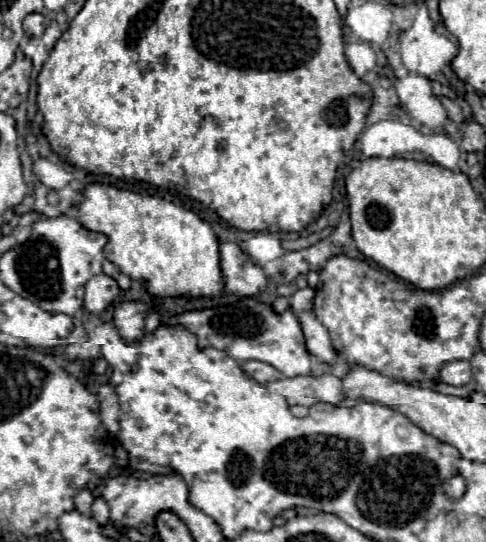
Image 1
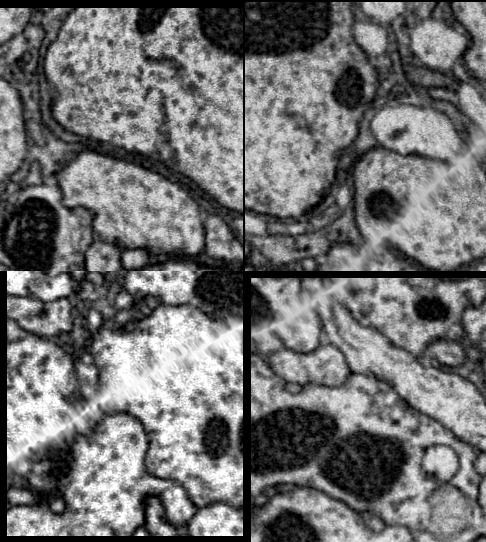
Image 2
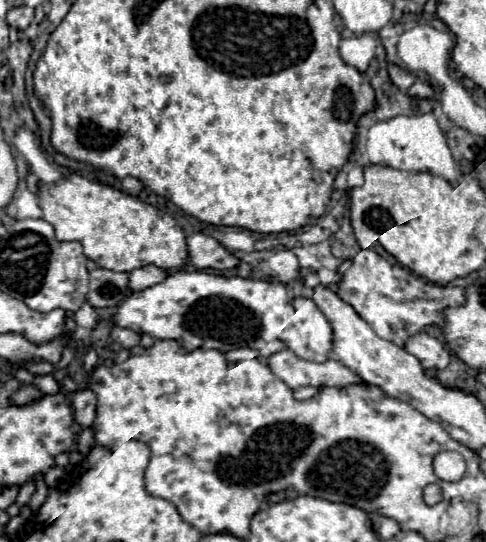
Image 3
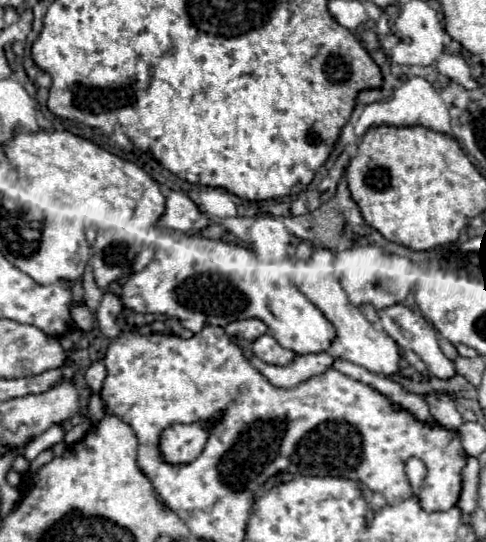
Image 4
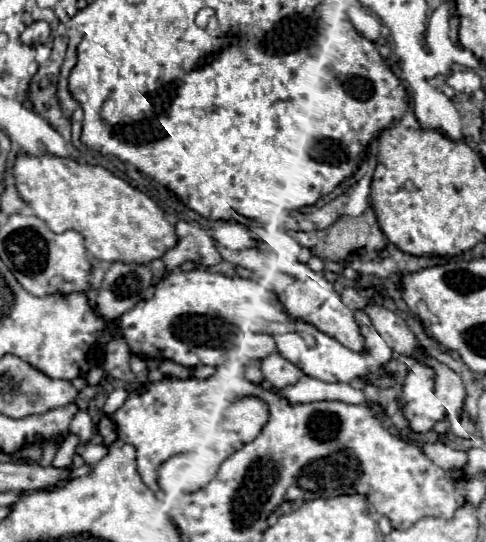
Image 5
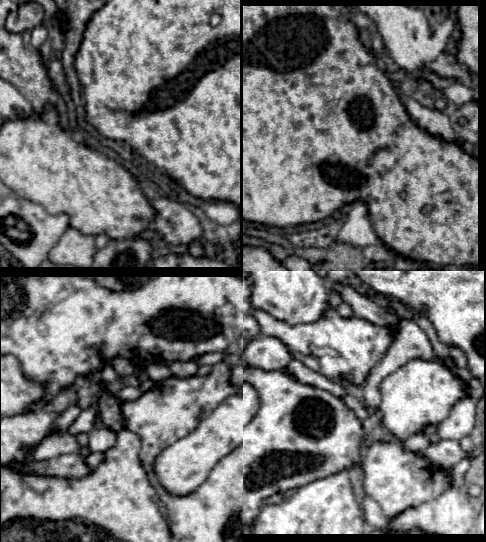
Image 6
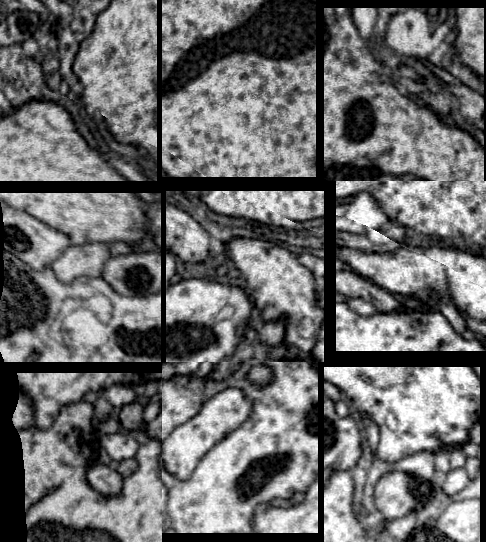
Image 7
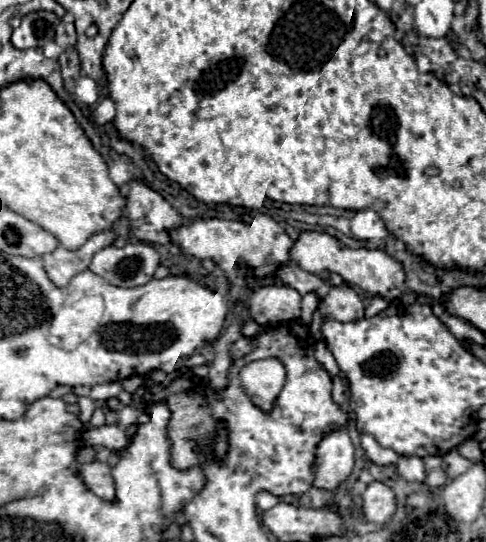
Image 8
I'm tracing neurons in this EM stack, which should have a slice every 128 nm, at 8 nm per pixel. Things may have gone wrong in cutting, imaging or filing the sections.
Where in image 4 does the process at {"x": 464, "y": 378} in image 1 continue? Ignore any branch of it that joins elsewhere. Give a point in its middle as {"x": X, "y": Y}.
{"x": 410, "y": 332}

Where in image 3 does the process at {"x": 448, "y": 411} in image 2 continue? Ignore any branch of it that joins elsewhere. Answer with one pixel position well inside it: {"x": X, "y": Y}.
{"x": 356, "y": 344}

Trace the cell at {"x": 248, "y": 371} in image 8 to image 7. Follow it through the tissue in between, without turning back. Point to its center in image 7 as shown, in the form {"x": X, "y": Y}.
{"x": 260, "y": 374}

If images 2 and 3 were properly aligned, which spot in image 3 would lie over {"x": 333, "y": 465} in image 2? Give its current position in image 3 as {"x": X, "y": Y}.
{"x": 335, "y": 473}

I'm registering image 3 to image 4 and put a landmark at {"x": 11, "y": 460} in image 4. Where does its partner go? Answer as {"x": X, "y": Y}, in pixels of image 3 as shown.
{"x": 2, "y": 491}

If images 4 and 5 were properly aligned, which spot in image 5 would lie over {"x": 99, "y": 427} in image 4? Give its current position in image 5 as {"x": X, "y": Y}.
{"x": 104, "y": 460}

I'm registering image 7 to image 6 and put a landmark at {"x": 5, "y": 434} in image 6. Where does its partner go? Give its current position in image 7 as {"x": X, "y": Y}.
{"x": 28, "y": 443}

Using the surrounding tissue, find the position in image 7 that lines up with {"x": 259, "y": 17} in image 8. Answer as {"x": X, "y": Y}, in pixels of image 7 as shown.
{"x": 243, "y": 3}

